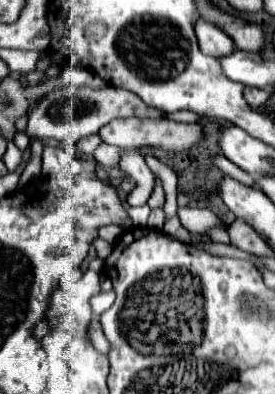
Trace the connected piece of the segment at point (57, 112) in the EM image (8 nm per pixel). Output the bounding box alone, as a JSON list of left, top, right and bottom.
[20,86,160,156]

